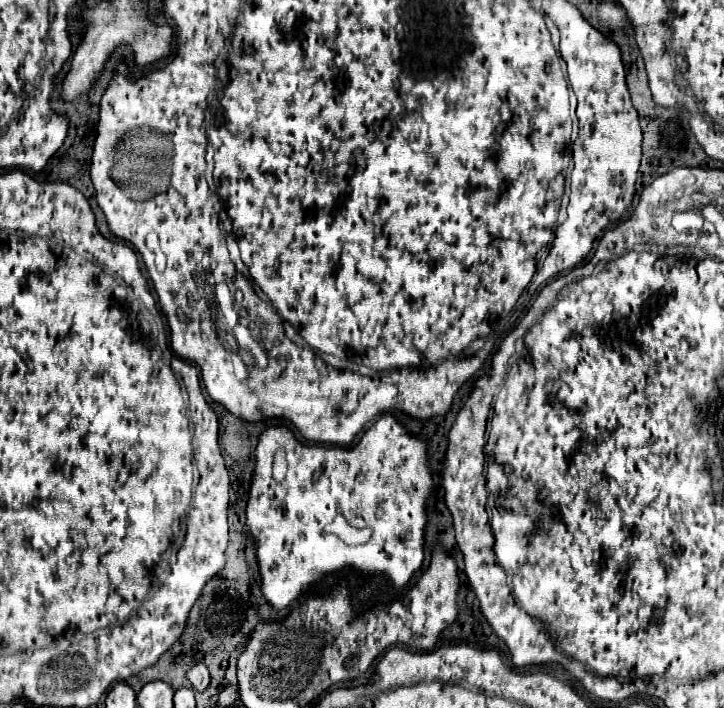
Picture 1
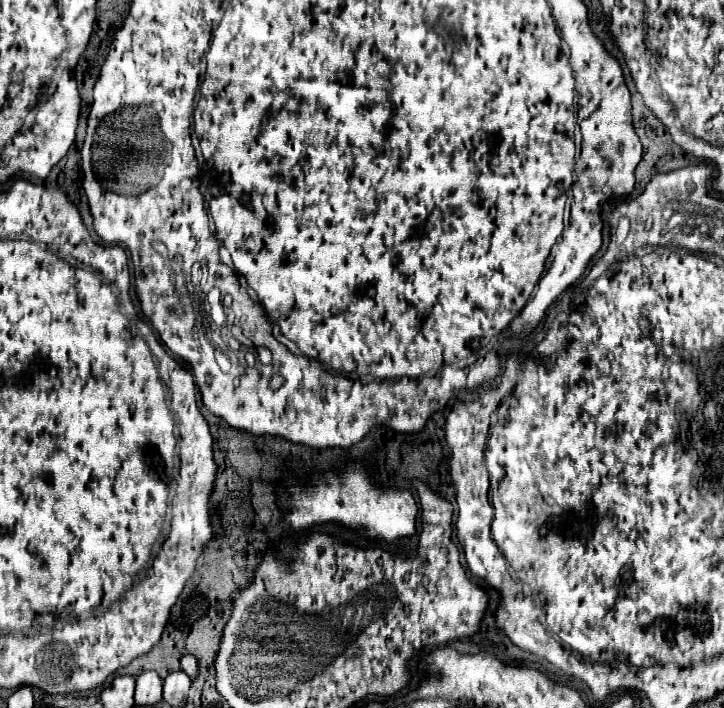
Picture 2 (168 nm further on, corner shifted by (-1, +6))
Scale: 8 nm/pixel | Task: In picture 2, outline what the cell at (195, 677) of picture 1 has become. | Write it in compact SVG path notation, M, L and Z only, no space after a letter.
M190 654L182 656L180 666L182 666L182 670L184 670L190 678L194 678L194 676L196 676L196 672L198 672L198 662L196 662L196 658L194 658L194 656L190 656Z

